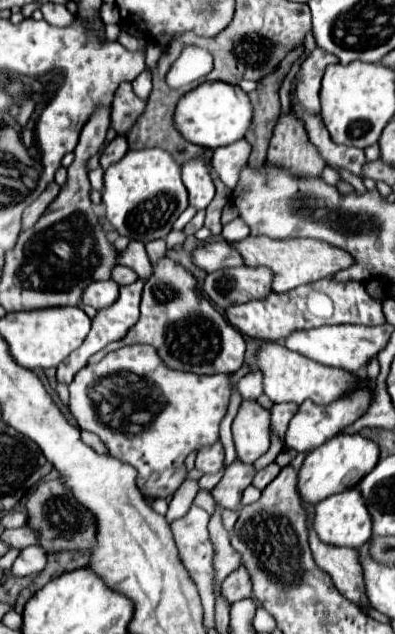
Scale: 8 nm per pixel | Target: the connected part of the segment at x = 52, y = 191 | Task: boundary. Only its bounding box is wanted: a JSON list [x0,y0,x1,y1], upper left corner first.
[22,182,60,230]

